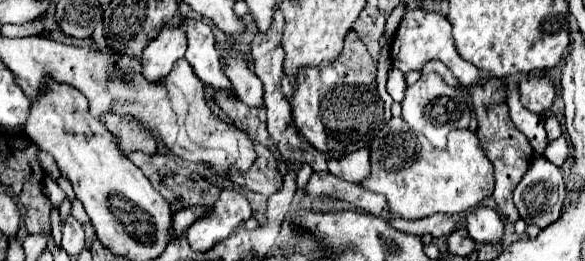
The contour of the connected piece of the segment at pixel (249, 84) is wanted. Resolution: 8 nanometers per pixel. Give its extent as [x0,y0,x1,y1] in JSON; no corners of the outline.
[221,52,265,106]

